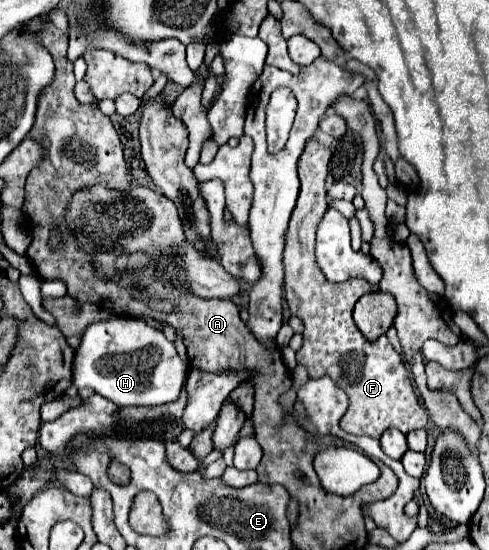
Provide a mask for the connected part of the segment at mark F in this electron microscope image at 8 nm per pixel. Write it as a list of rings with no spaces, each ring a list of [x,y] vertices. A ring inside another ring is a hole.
[[[315,137],[307,141],[297,163],[301,191],[285,233],[285,299],[291,315],[297,315],[305,325],[303,347],[297,351],[297,363],[307,367],[311,379],[331,377],[349,395],[351,405],[345,413],[349,433],[379,439],[383,431],[395,427],[407,435],[413,429],[425,427],[429,413],[415,395],[403,357],[393,349],[387,337],[377,339],[377,343],[369,343],[351,317],[359,297],[373,291],[371,283],[359,277],[343,283],[331,283],[315,261],[315,231],[327,211],[325,179],[331,155],[331,149],[321,145]],[[353,357],[359,359],[357,365],[351,363]]]

